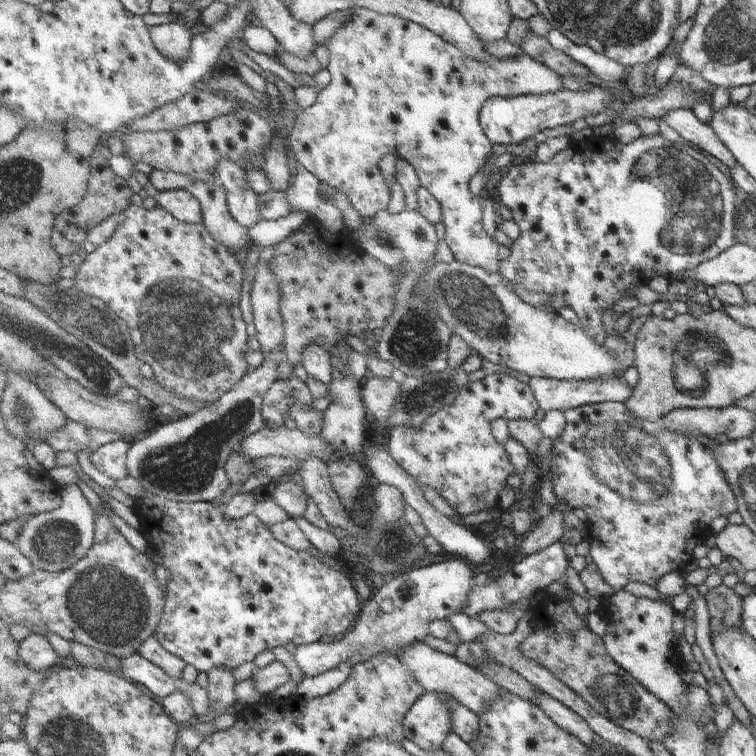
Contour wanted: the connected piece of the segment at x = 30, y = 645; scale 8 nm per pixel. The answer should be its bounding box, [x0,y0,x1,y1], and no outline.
[19,634,59,672]

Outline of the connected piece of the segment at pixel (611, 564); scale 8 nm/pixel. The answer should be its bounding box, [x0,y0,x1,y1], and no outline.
[528,376,736,592]

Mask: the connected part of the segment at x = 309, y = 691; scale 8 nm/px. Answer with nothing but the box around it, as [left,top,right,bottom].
[297,664,352,698]

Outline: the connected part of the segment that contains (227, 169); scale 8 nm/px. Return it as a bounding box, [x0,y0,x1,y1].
[217,158,262,229]

